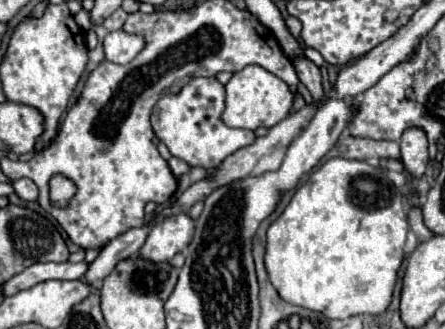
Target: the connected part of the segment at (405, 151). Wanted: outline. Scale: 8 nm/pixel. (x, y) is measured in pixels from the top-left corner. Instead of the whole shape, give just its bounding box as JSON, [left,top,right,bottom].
[401,128,429,178]

